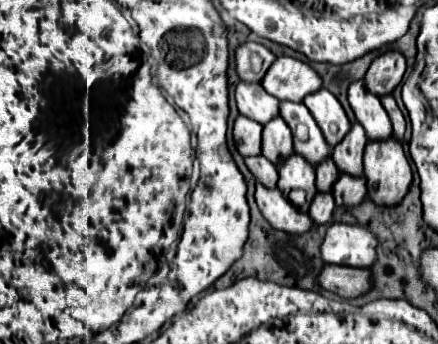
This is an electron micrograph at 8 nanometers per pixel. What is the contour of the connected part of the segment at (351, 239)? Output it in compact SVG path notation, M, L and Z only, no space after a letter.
M334 222L330 224L322 242L322 258L328 264L370 268L376 262L378 238L358 224Z

